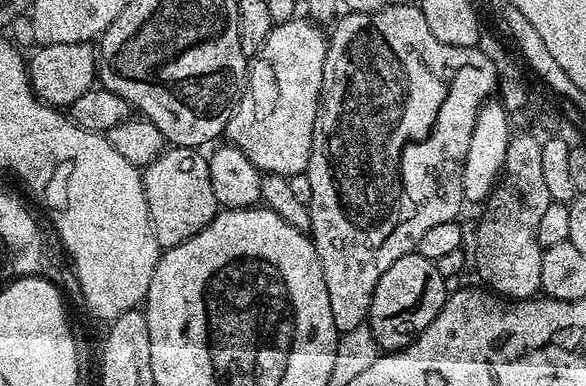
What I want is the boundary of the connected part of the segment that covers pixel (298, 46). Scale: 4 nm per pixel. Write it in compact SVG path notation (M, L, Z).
M310 19L274 26L269 39L250 62L247 83L231 112L225 137L242 151L249 163L258 167L260 174L276 173L293 178L307 172L329 40L328 34L319 29L322 28Z

